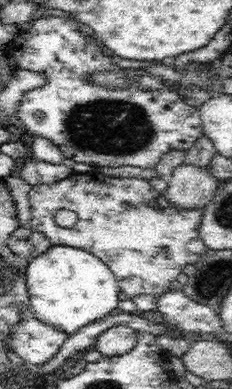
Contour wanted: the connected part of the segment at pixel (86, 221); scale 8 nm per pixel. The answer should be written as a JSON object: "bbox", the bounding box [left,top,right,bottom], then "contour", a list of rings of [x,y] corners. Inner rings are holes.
{"bbox":[28,169,207,300],"contour":[[[92,169],[86,173],[72,172],[68,178],[52,183],[38,183],[29,190],[29,205],[31,216],[28,226],[42,232],[54,246],[68,245],[84,249],[111,269],[120,290],[133,300],[137,294],[150,294],[159,297],[170,282],[182,274],[186,265],[195,262],[207,251],[207,246],[198,235],[198,228],[202,220],[203,211],[198,209],[182,211],[182,214],[162,214],[154,206],[150,206],[150,198],[146,196],[153,187],[144,178],[120,178],[103,175],[98,170]],[[60,208],[67,208],[76,212],[78,221],[72,228],[60,227],[54,221],[54,214]]]}

